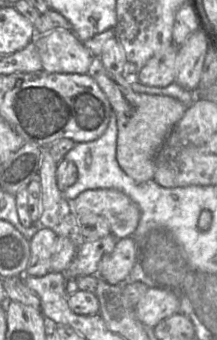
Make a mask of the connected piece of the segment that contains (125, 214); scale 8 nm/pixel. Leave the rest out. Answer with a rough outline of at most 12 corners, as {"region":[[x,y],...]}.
{"region":[[116,189],[69,200],[76,215],[104,217],[117,239],[132,236],[139,207]]}

